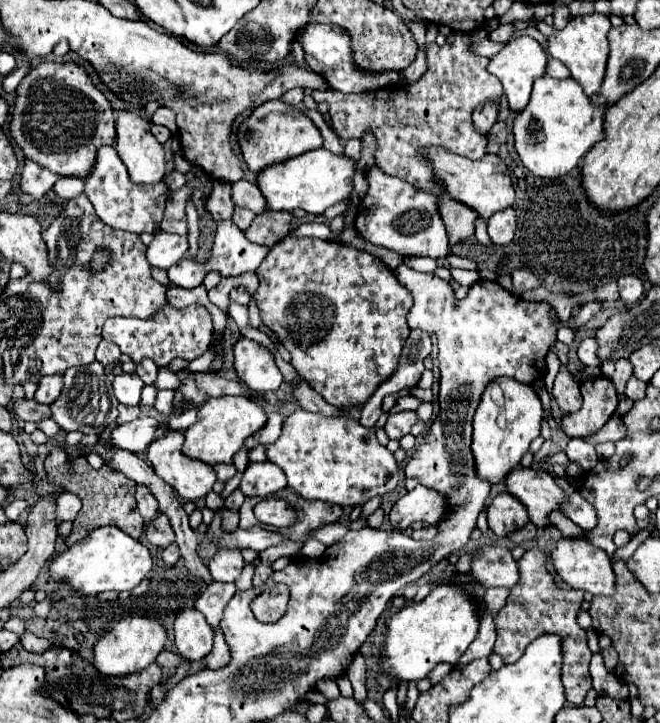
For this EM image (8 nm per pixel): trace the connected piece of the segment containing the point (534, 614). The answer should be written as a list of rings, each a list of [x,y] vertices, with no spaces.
[[[529,549],[519,559],[519,583],[511,589],[507,605],[497,615],[497,641],[495,653],[503,657],[505,663],[517,661],[525,647],[541,633],[557,633],[563,639],[563,685],[565,695],[571,705],[583,705],[587,691],[593,687],[589,673],[591,651],[587,645],[587,635],[577,623],[577,613],[581,611],[583,591],[557,587],[553,573],[547,569],[547,555],[541,549]]]

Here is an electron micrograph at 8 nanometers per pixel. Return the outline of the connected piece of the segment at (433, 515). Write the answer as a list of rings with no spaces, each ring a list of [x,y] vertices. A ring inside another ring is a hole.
[[[417,485],[413,491],[407,491],[391,509],[389,523],[393,529],[409,529],[415,521],[429,521],[437,525],[443,515],[447,513],[449,505],[445,503],[443,495],[423,485]]]

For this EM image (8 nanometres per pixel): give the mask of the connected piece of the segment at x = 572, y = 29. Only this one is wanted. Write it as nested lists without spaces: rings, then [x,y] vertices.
[[[591,13],[585,17],[573,17],[569,19],[567,27],[561,31],[557,31],[555,27],[539,27],[539,31],[547,39],[547,53],[553,59],[559,59],[561,63],[567,65],[567,69],[571,71],[571,77],[581,83],[587,95],[599,93],[599,87],[605,75],[605,61],[609,55],[609,43],[607,43],[609,29],[611,29],[609,17],[599,15],[599,13]]]

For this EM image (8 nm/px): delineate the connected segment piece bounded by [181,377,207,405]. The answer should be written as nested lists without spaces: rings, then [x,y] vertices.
[[[189,377],[189,379],[183,379],[183,387],[181,387],[181,393],[183,393],[183,397],[185,397],[185,399],[193,401],[195,405],[201,405],[203,401],[207,401],[205,393],[201,393],[201,391],[197,389],[197,385],[195,385],[195,381],[193,381],[191,377]]]

